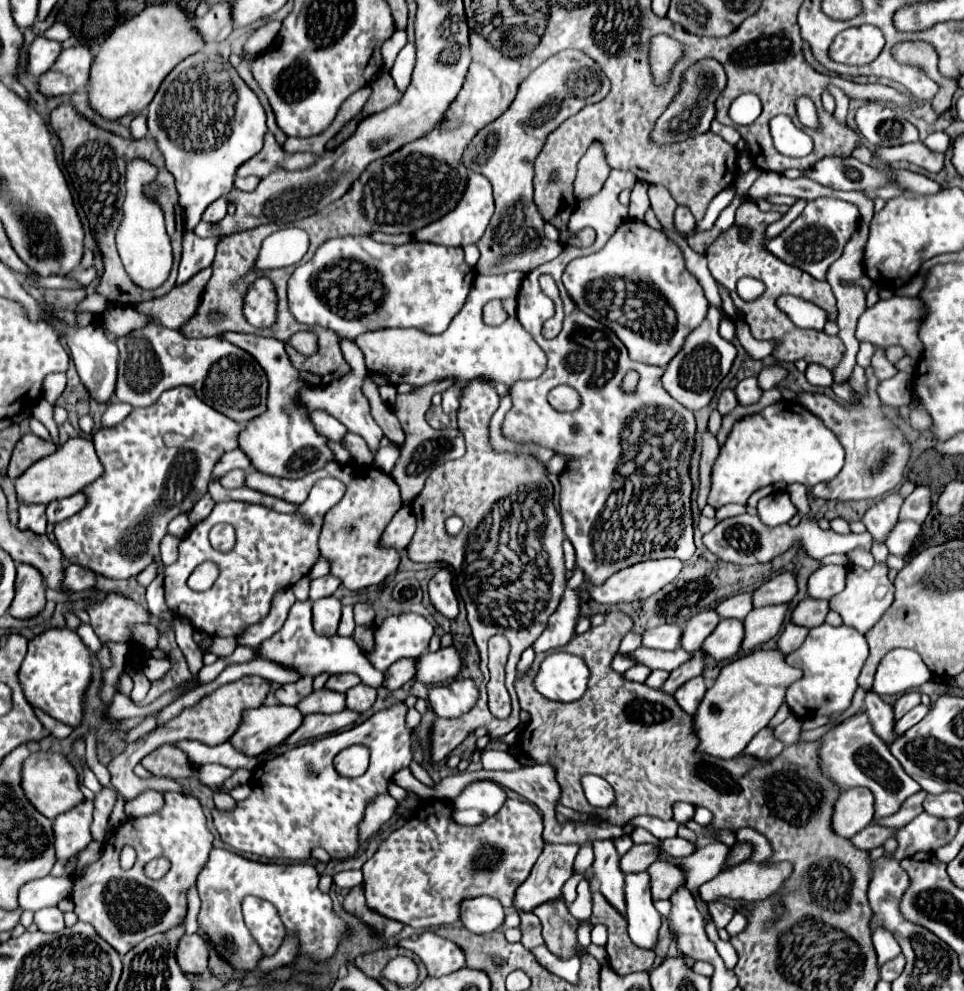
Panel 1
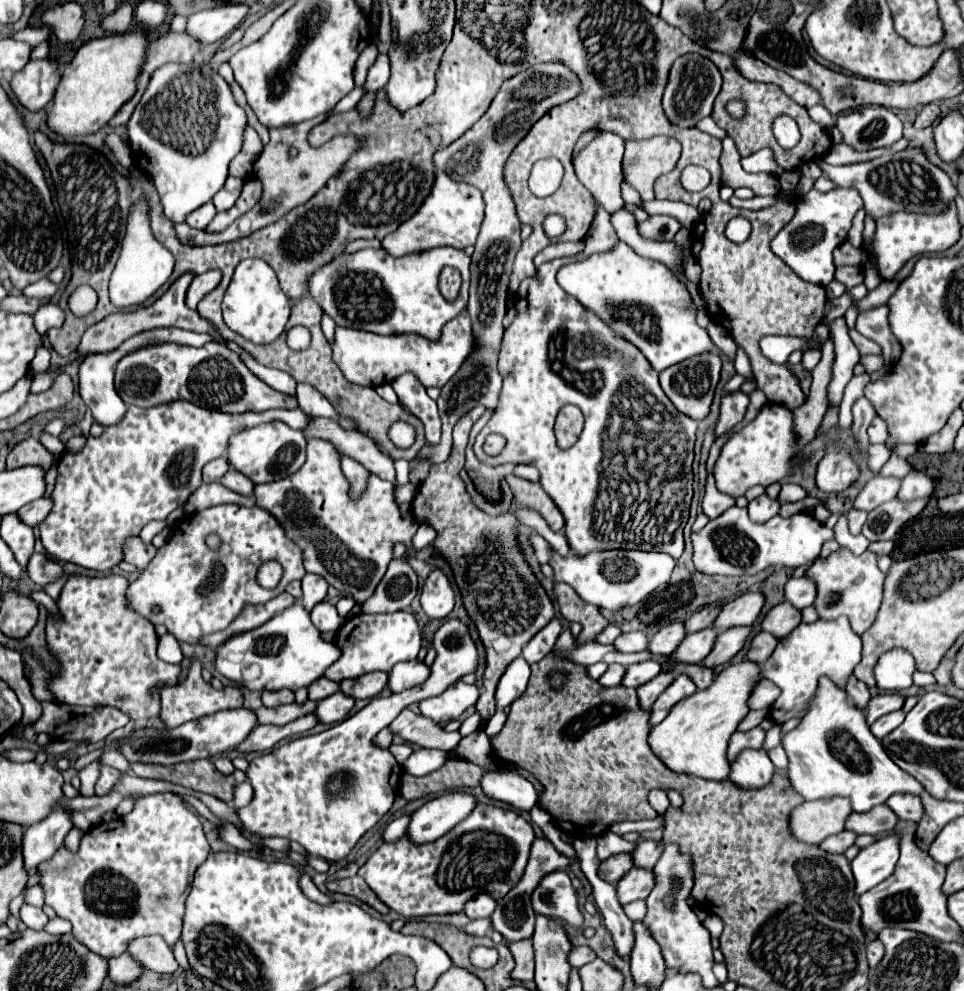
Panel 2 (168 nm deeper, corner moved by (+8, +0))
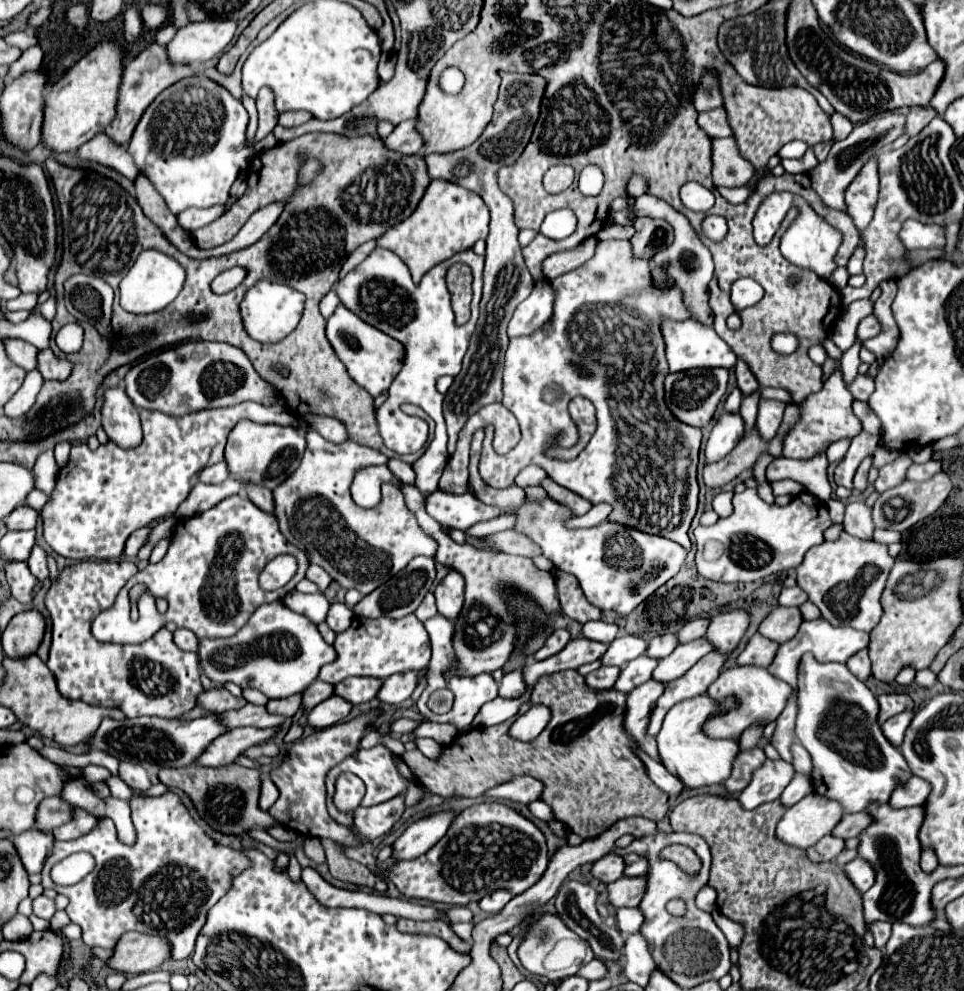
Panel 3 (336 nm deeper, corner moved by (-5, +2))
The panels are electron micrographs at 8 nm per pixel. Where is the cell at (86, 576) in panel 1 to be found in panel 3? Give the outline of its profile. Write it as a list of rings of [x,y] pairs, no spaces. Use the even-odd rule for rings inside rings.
[[[35,545],[33,547],[33,553],[31,553],[31,557],[29,557],[29,569],[31,569],[31,573],[39,579],[39,581],[45,581],[47,577],[49,577],[49,567],[47,567],[47,553],[39,547],[39,545]]]

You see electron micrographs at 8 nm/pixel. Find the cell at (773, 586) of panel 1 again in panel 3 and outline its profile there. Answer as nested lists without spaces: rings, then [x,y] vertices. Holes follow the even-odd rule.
[[[731,609],[719,613],[711,619],[707,639],[715,645],[715,649],[735,649],[745,631],[749,629],[749,611],[747,609]]]

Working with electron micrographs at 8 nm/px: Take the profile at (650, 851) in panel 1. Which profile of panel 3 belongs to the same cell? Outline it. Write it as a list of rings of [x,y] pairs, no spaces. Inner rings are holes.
[[[609,853],[607,857],[601,857],[599,861],[595,861],[591,873],[603,883],[613,883],[623,877],[623,871],[625,871],[625,859],[621,855]]]

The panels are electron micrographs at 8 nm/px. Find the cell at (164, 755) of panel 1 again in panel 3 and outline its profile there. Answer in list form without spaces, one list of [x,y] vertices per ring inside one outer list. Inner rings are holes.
[[[197,763],[181,769],[161,769],[157,773],[159,781],[167,787],[183,789],[193,805],[197,807],[199,815],[217,831],[229,833],[229,835],[243,835],[251,827],[269,827],[275,825],[273,817],[269,817],[265,811],[259,809],[257,797],[259,797],[259,771],[247,769],[237,763],[225,765],[225,767],[201,767]]]

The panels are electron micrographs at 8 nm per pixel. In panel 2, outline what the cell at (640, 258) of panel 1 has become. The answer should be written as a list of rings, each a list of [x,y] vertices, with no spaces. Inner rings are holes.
[[[622,241],[614,251],[564,265],[558,271],[558,283],[568,295],[600,315],[620,337],[632,341],[656,371],[716,351],[708,333],[696,325],[696,311],[690,307],[692,299],[684,283],[664,263],[638,257]]]

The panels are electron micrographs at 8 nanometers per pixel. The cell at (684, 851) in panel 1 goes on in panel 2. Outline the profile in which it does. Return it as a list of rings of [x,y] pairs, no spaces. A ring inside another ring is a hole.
[[[642,841],[630,855],[634,861],[634,867],[642,869],[652,869],[662,853],[662,847],[656,841]]]

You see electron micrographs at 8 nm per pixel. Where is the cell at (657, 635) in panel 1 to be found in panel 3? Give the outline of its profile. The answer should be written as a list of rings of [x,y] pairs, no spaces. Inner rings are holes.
[[[623,633],[621,637],[617,637],[617,641],[613,641],[605,653],[605,657],[601,659],[603,665],[617,665],[623,667],[629,661],[641,657],[647,651],[647,641],[637,637],[637,635],[629,635]]]

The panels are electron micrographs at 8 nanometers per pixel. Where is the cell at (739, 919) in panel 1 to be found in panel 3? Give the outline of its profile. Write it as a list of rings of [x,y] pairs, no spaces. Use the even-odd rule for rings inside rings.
[[[715,909],[711,915],[713,915],[717,927],[719,927],[719,929],[723,931],[723,935],[727,937],[729,945],[737,947],[737,945],[741,943],[741,937],[743,937],[743,929],[741,929],[741,925],[737,925],[737,923],[731,921],[731,919],[727,919],[723,913],[717,913],[717,909]]]

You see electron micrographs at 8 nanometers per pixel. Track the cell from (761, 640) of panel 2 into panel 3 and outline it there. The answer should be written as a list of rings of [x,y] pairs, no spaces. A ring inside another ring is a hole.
[[[753,635],[743,649],[743,653],[737,657],[737,665],[757,665],[757,667],[769,667],[773,657],[777,655],[779,643],[769,641],[763,635]]]

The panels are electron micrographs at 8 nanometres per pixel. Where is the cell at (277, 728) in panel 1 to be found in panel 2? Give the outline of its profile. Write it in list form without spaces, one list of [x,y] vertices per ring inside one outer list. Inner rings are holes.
[[[242,707],[232,711],[218,711],[216,715],[206,715],[204,719],[196,719],[192,723],[184,723],[176,729],[154,729],[142,727],[134,729],[132,735],[124,741],[116,741],[116,749],[130,761],[130,763],[156,763],[156,765],[176,765],[182,761],[196,761],[196,759],[210,759],[218,757],[226,751],[232,751],[246,735],[256,727],[256,715]]]

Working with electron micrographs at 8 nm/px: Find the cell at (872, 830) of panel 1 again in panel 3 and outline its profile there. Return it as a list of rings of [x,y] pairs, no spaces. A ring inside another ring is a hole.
[[[823,837],[821,841],[817,841],[817,845],[809,847],[807,853],[809,853],[809,859],[811,861],[833,861],[841,851],[845,849],[845,841],[839,839],[839,837]]]

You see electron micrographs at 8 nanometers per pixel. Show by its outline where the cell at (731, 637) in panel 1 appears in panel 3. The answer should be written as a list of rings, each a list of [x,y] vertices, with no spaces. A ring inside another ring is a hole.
[[[705,637],[689,641],[689,643],[681,643],[669,657],[659,661],[657,669],[653,671],[653,679],[661,681],[661,683],[673,681],[673,679],[685,675],[687,669],[691,669],[709,651],[713,651],[713,645],[709,641],[705,641]]]

